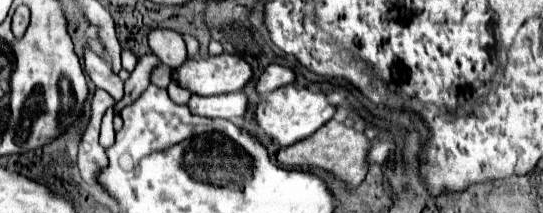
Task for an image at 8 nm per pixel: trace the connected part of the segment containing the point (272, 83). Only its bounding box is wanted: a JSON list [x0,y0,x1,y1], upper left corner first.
[255,64,295,96]

